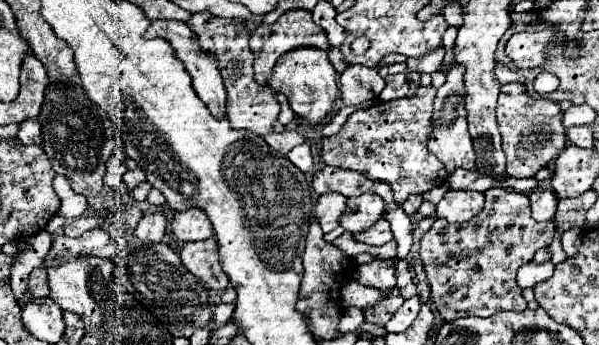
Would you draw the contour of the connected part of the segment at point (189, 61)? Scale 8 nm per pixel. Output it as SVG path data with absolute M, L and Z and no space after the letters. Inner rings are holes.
M153 21L147 29L147 39L153 39L153 37L161 37L165 41L171 43L173 51L175 51L175 57L183 61L187 73L191 75L191 81L193 81L193 89L195 93L199 95L199 99L209 107L211 115L213 117L227 117L227 109L225 109L225 103L227 103L227 91L225 91L225 85L223 85L223 79L215 67L215 57L211 57L209 53L201 53L199 47L195 45L195 35L191 33L191 29L185 25L185 23L179 23L179 21Z

